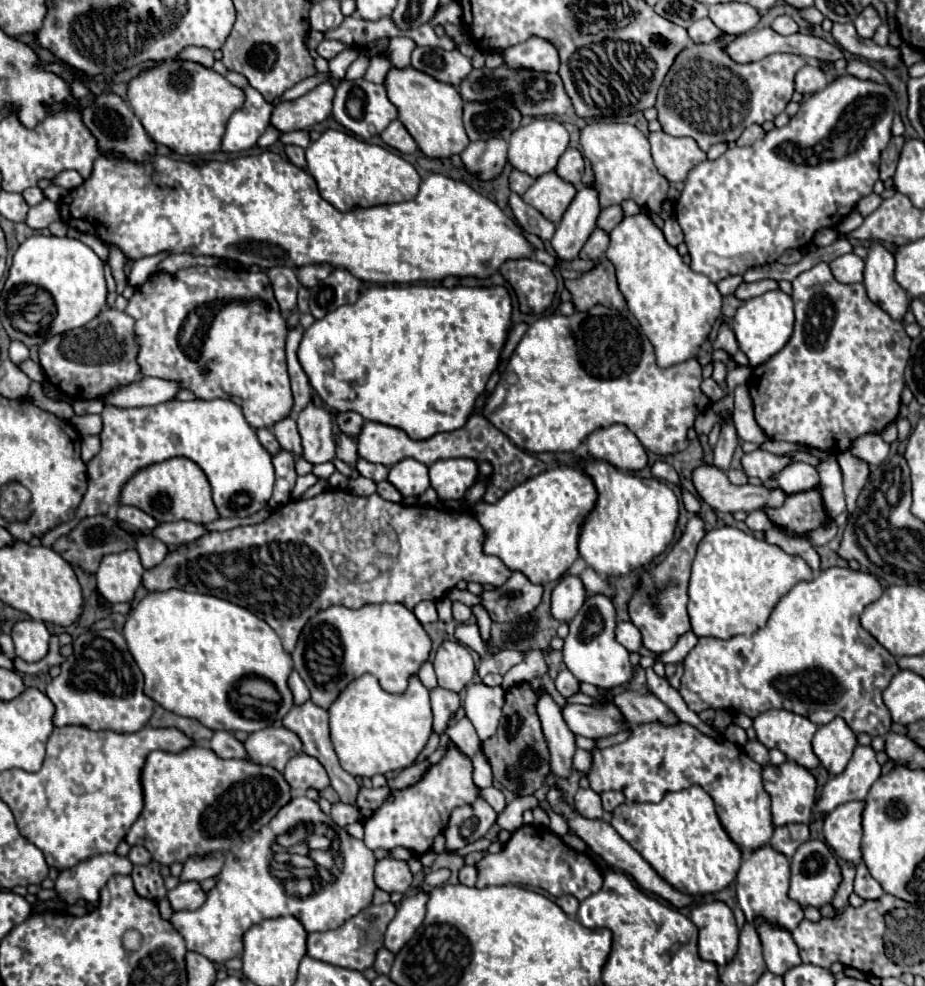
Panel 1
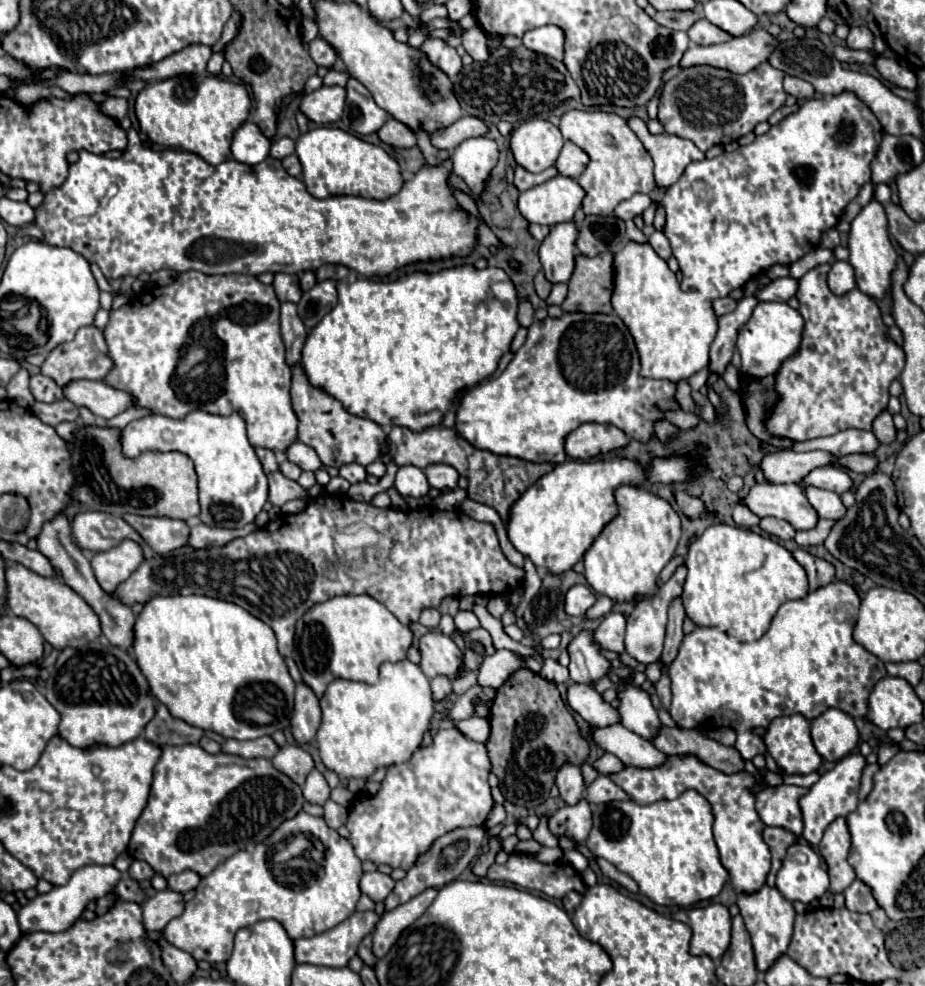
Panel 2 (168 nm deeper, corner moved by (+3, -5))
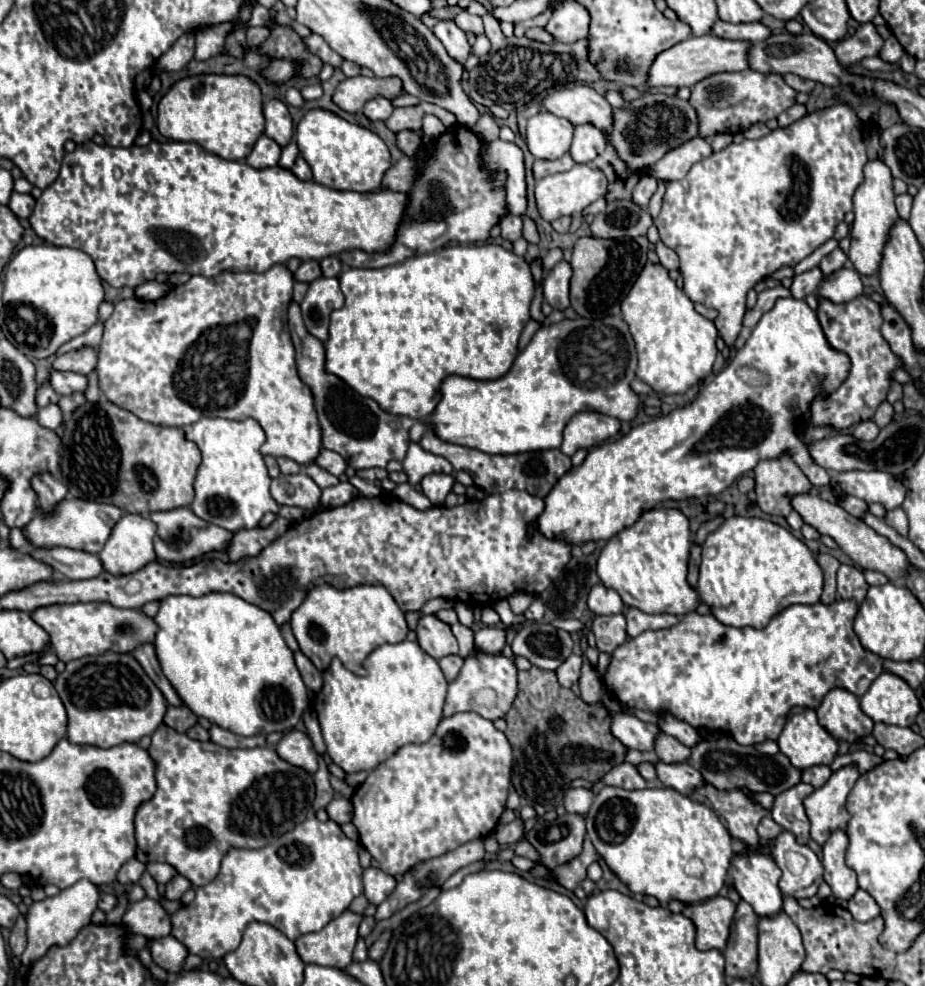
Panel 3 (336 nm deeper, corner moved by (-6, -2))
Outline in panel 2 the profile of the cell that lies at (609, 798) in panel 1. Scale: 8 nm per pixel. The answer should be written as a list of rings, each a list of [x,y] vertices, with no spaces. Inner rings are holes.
[[[598,774],[598,778],[586,788],[586,800],[590,804],[604,804],[604,802],[614,802],[614,800],[626,800],[628,794],[616,786],[616,782],[610,780],[610,776]]]

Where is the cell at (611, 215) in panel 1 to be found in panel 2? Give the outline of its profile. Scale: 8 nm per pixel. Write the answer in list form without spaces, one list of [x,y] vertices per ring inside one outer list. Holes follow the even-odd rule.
[[[634,194],[632,198],[628,198],[616,206],[614,216],[622,218],[622,220],[632,220],[636,214],[642,214],[650,204],[652,204],[652,200],[648,194]]]

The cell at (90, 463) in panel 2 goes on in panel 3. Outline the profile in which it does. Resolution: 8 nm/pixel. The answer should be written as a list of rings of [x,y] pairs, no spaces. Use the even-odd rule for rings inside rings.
[[[105,399],[77,407],[65,419],[63,429],[61,477],[71,497],[109,503],[123,513],[137,515],[189,507],[193,503],[193,481],[201,453],[195,443],[185,439],[183,429],[145,423]]]

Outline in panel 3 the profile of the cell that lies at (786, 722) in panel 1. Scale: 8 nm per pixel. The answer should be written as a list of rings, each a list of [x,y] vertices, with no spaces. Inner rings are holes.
[[[803,709],[787,719],[777,745],[799,771],[815,765],[831,765],[837,755],[837,741],[819,725],[815,709]]]

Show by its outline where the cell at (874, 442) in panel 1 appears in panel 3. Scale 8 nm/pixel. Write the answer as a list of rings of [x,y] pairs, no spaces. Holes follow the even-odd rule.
[[[865,421],[865,423],[859,423],[857,427],[853,427],[851,435],[859,441],[873,441],[879,435],[879,427],[873,421]]]

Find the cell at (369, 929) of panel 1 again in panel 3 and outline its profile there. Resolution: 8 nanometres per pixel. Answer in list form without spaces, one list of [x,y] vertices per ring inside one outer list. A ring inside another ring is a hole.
[[[343,911],[321,931],[301,935],[295,941],[299,957],[303,959],[303,963],[317,963],[345,969],[353,961],[353,949],[359,939],[357,929],[361,921],[363,915]]]

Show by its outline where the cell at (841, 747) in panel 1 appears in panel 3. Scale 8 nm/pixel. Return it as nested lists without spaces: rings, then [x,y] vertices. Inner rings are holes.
[[[845,689],[829,691],[817,709],[817,717],[819,723],[839,741],[857,743],[873,731],[873,721],[861,711],[859,699]]]

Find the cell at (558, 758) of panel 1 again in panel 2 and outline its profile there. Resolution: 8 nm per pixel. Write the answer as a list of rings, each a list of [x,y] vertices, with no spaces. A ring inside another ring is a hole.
[[[566,764],[560,768],[560,772],[556,776],[556,786],[560,788],[560,798],[570,806],[580,802],[584,790],[586,790],[582,772],[572,764]]]

